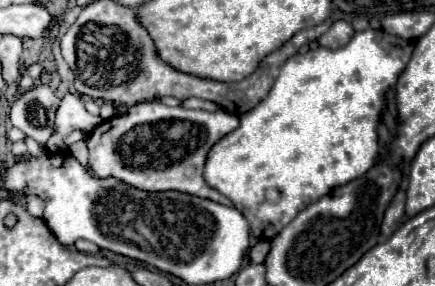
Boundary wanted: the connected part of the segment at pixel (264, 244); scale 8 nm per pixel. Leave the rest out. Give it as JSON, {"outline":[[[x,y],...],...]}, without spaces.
{"outline":[[[258,241],[252,249],[250,249],[250,261],[252,263],[264,263],[266,255],[268,255],[268,249],[270,249],[270,243],[268,241]]]}

